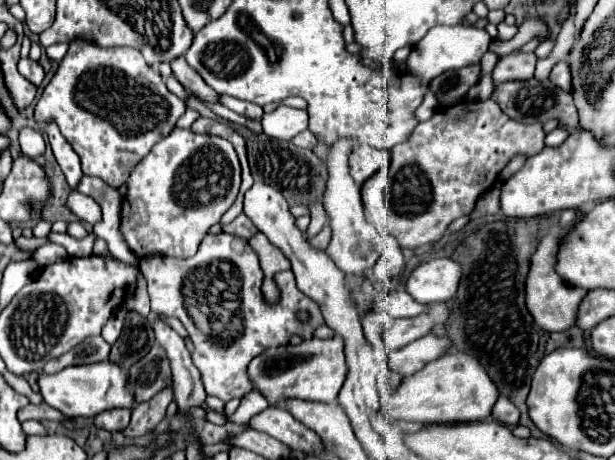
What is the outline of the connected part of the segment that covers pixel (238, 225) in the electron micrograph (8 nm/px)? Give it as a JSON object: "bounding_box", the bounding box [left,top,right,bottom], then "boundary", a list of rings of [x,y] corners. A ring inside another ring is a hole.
{"bounding_box":[224,214,258,238],"boundary":[[[240,214],[234,222],[230,222],[230,224],[226,224],[224,226],[224,232],[230,232],[230,234],[236,234],[236,236],[242,236],[242,238],[252,238],[254,234],[258,234],[258,228],[250,222],[250,218],[248,216],[244,216],[244,214]]]}

